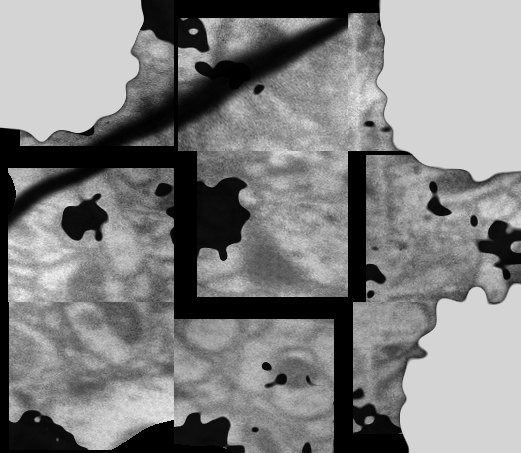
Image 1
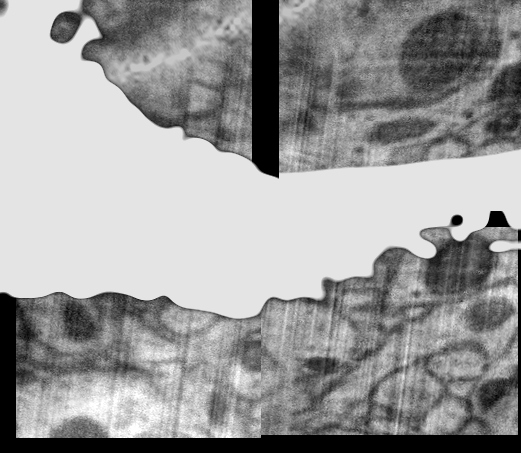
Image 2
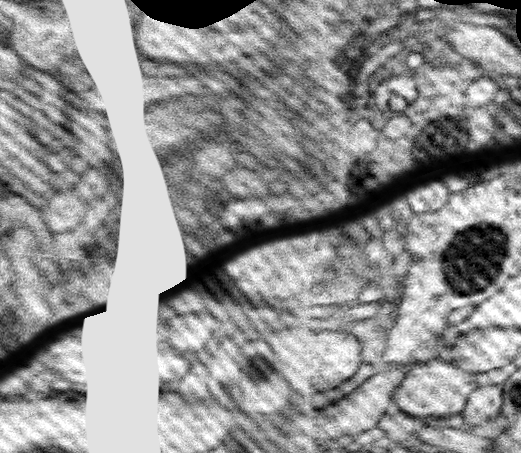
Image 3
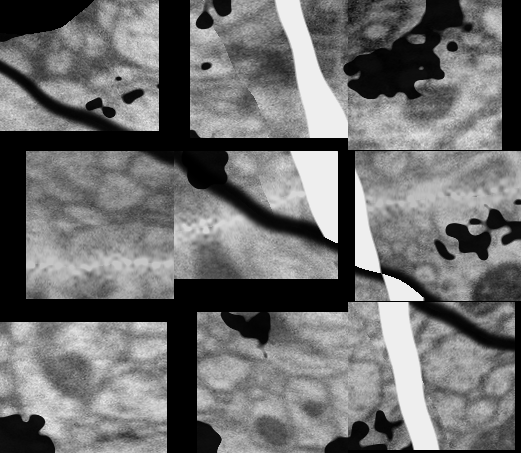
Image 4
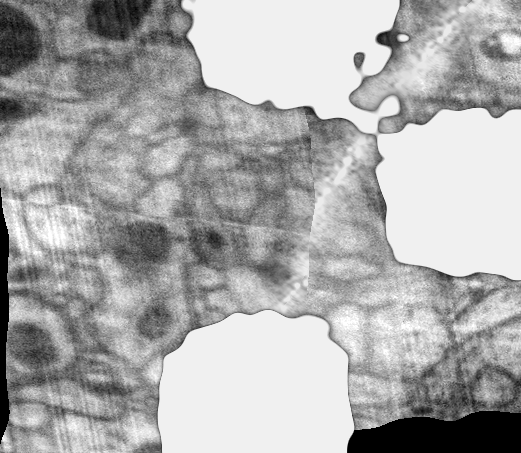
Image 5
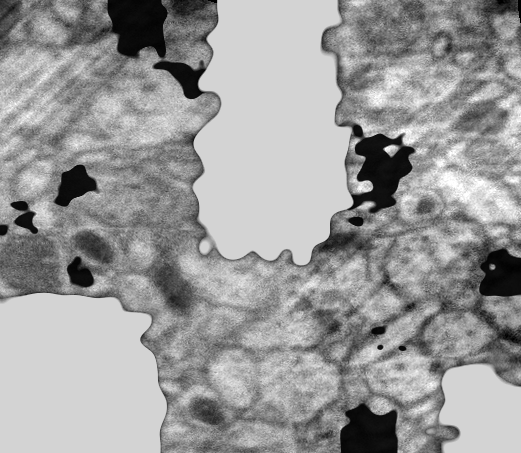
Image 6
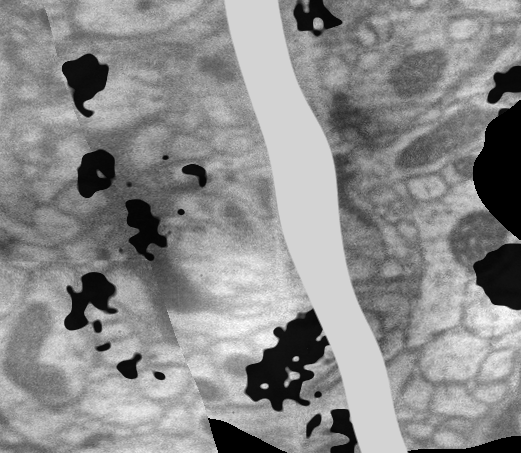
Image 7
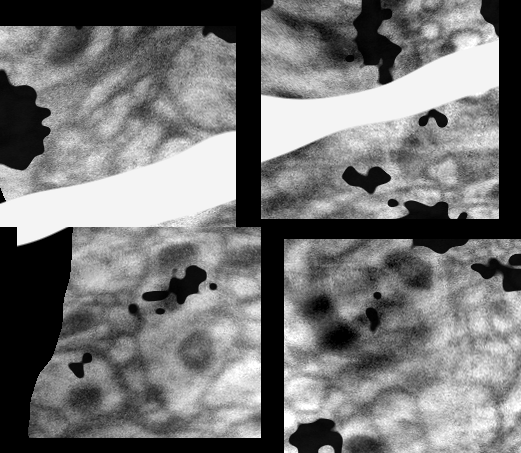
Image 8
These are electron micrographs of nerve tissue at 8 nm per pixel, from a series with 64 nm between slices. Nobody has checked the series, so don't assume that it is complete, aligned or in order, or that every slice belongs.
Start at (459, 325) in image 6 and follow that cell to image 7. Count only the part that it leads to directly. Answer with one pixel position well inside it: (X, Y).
(492, 315)

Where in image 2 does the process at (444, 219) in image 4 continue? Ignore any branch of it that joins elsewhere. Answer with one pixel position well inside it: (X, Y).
(447, 152)

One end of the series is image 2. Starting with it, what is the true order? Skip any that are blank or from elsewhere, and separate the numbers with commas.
2, 1, 3, 7, 4, 8, 5, 6

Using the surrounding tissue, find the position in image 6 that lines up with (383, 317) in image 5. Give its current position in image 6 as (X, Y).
(270, 360)

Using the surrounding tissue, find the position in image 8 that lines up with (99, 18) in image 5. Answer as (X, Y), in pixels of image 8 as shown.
(55, 55)

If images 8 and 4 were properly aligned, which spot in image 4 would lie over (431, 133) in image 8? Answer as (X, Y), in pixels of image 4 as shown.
(356, 122)

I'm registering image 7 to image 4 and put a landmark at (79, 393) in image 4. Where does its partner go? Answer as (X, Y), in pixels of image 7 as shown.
(59, 400)

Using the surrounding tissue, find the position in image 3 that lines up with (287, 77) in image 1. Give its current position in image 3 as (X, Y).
(267, 123)

